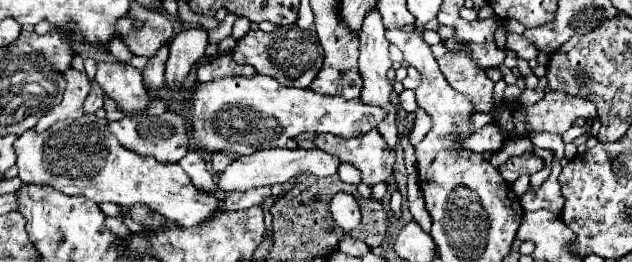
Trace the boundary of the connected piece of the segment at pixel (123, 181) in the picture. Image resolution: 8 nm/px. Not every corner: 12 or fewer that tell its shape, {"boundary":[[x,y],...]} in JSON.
{"boundary":[[104,124],[24,132],[24,184],[198,226],[220,200]]}

